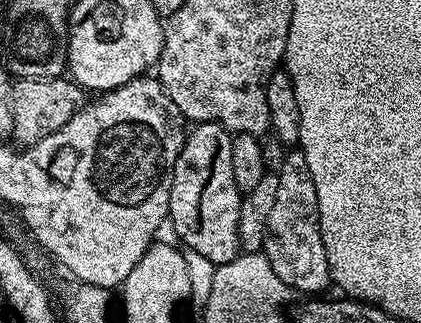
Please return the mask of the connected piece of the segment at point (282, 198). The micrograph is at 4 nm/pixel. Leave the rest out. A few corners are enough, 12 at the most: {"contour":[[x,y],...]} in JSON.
{"contour":[[288,151],[262,246],[289,290],[329,280],[304,154]]}

